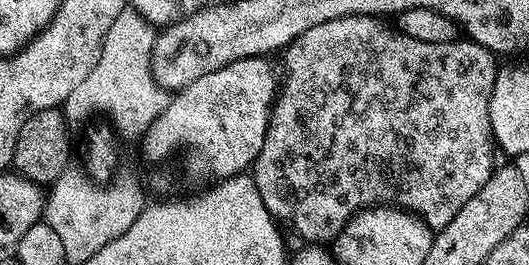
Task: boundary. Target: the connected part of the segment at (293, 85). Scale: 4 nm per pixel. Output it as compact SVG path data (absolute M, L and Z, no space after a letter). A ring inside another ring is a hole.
M344 16L343 18L335 18L335 22L322 22L320 26L311 26L307 30L303 30L303 34L299 34L297 38L292 40L283 50L285 56L285 81L280 81L279 91L276 93L272 107L269 110L269 125L265 130L263 144L257 155L257 159L251 165L251 175L255 186L259 190L259 194L263 198L263 206L267 206L269 213L278 221L290 220L293 228L302 236L305 242L333 242L336 241L338 234L343 230L345 223L351 219L353 215L361 211L363 208L377 206L377 198L397 197L397 206L407 202L407 210L411 206L419 208L419 216L421 210L425 210L429 216L424 220L428 228L434 230L447 226L447 222L451 222L451 218L455 218L455 214L459 214L459 210L463 210L463 206L467 206L467 202L471 202L471 198L475 198L475 194L479 194L479 190L483 190L483 186L487 182L487 178L493 173L495 161L493 161L493 152L495 153L495 141L493 131L491 130L491 114L489 113L489 103L491 102L491 90L495 90L495 78L499 67L499 60L494 53L486 50L483 46L474 44L468 38L458 38L452 44L436 44L435 42L419 42L419 38L411 38L406 32L398 30L392 23L386 22L384 19L376 16ZM331 88L363 88L365 92L371 90L371 96L375 94L375 98L379 98L379 120L375 120L377 126L377 148L373 146L375 152L367 150L363 154L363 164L361 168L357 166L357 162L349 162L353 158L349 158L349 154L357 154L355 150L347 146L343 146L345 142L341 142L341 138L335 138L331 144L331 138L323 138L323 130L319 128L319 114L321 114L321 98L325 96L325 92L329 92Z

